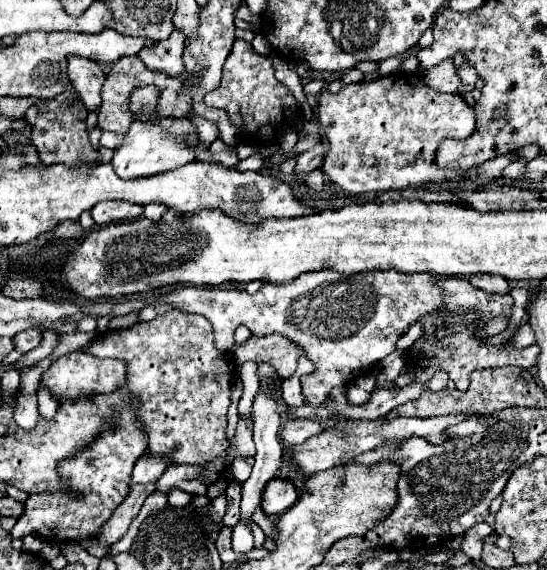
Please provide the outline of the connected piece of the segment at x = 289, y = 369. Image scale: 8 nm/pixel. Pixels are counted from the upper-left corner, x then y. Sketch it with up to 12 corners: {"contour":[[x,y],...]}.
{"contour":[[282,335],[250,337],[232,347],[238,365],[270,363],[282,379],[304,349]]}

